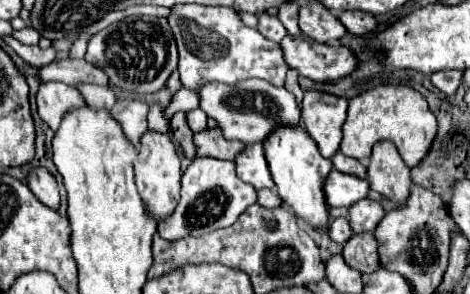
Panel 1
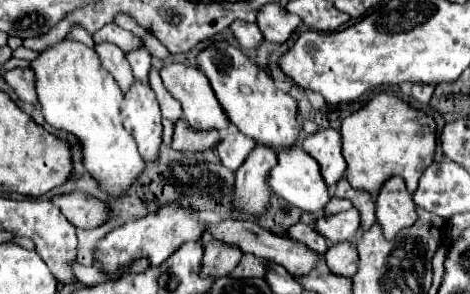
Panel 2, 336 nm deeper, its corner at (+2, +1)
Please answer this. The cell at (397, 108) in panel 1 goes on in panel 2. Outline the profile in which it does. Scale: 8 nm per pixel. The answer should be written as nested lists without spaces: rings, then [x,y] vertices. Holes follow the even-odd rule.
[[[379,93],[365,107],[345,117],[341,123],[343,157],[349,169],[349,183],[355,189],[377,193],[385,179],[401,175],[409,193],[417,189],[421,173],[433,163],[437,151],[437,123],[421,109],[413,109],[409,103],[395,95]]]

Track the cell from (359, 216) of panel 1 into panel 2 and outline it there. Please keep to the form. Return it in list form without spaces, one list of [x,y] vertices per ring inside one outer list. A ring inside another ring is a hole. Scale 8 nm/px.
[[[353,207],[337,215],[323,215],[317,219],[317,225],[315,225],[315,229],[331,243],[353,241],[359,233],[359,227],[361,227],[361,215]]]

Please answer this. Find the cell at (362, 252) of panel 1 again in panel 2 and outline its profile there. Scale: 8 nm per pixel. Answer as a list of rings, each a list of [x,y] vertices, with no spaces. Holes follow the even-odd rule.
[[[343,241],[341,245],[331,245],[329,251],[325,253],[325,261],[331,273],[343,275],[343,277],[353,277],[357,273],[357,249],[347,241]]]

